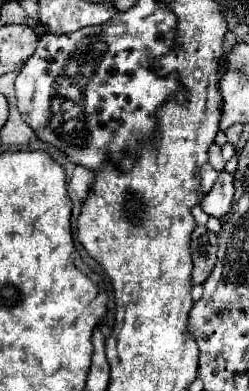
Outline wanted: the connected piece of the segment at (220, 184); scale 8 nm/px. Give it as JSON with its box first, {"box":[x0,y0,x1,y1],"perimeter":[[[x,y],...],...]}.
{"box":[201,172,233,218],"perimeter":[[[219,172],[219,178],[209,194],[203,196],[201,208],[205,214],[213,218],[223,218],[229,214],[233,204],[233,174],[229,172]]]}

